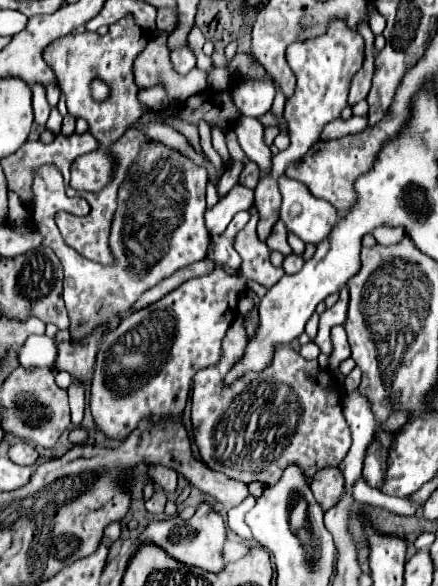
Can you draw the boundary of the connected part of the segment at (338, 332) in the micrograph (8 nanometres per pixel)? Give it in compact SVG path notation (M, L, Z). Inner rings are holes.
M335 326L331 330L331 340L333 340L333 354L329 356L329 366L331 368L339 368L339 364L351 356L345 328L343 326Z

